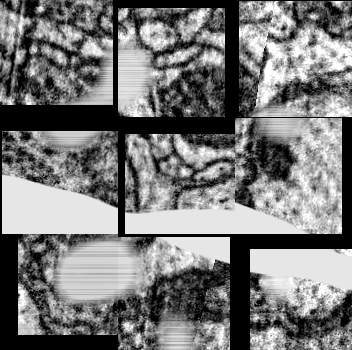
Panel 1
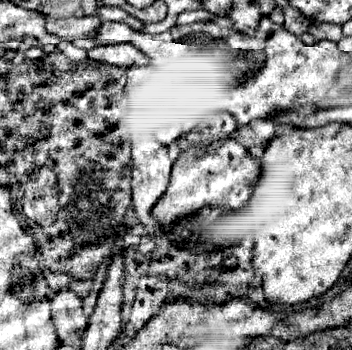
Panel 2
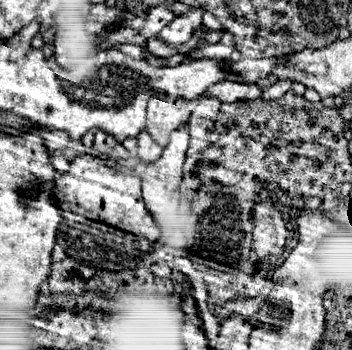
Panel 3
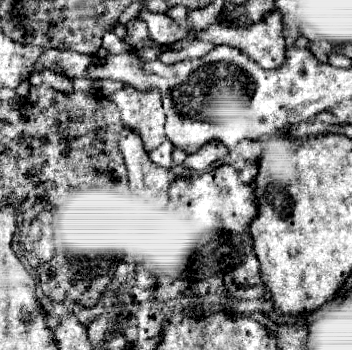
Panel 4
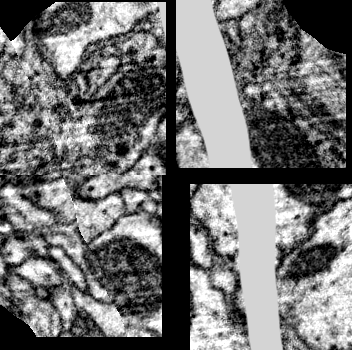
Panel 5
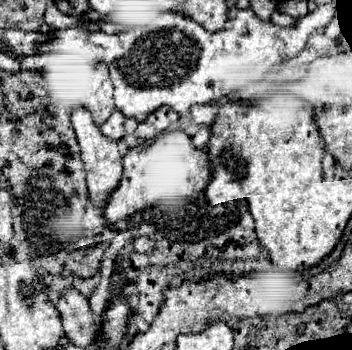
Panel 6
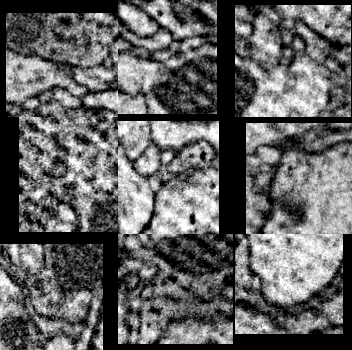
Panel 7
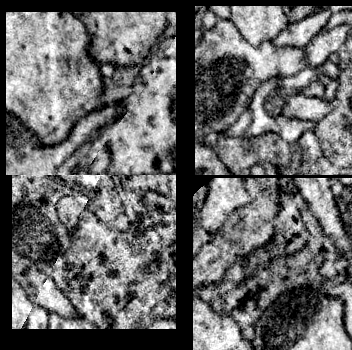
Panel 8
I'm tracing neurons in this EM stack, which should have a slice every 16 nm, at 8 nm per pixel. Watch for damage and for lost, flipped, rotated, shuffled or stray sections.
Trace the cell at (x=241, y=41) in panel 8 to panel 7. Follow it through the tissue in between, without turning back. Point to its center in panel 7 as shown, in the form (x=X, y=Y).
(x=208, y=90)

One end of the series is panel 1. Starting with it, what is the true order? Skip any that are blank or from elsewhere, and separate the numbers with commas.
1, 5, 4, 6, 3, 7, 2, 8

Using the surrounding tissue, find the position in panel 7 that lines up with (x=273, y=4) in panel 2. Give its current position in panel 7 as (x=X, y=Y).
(x=293, y=31)

